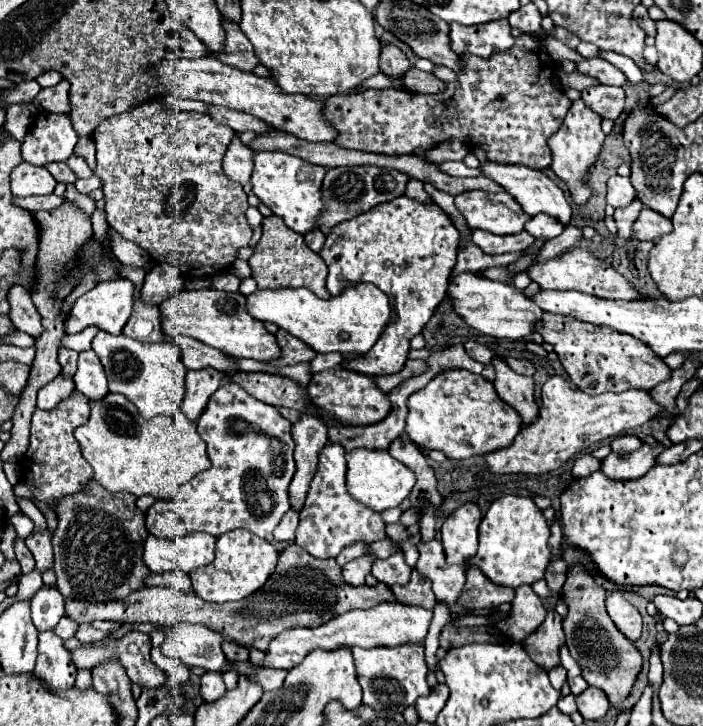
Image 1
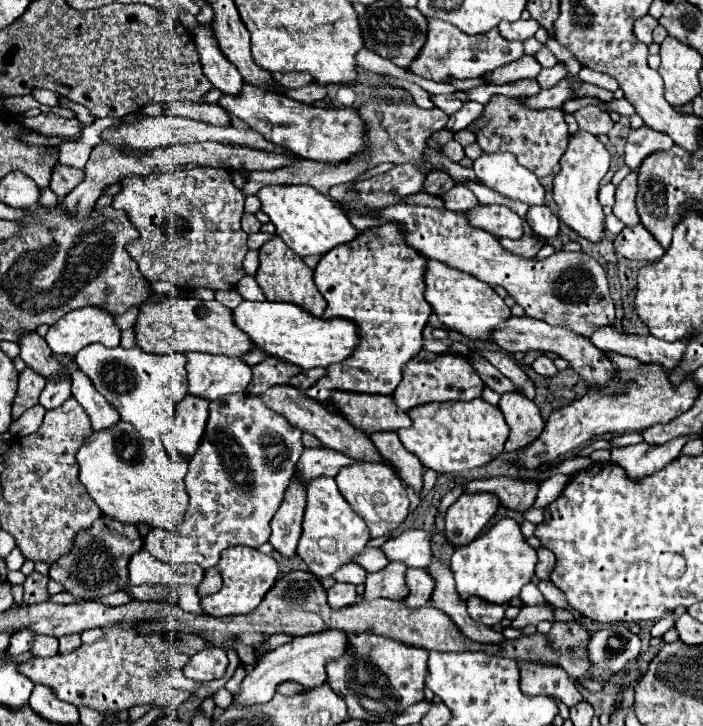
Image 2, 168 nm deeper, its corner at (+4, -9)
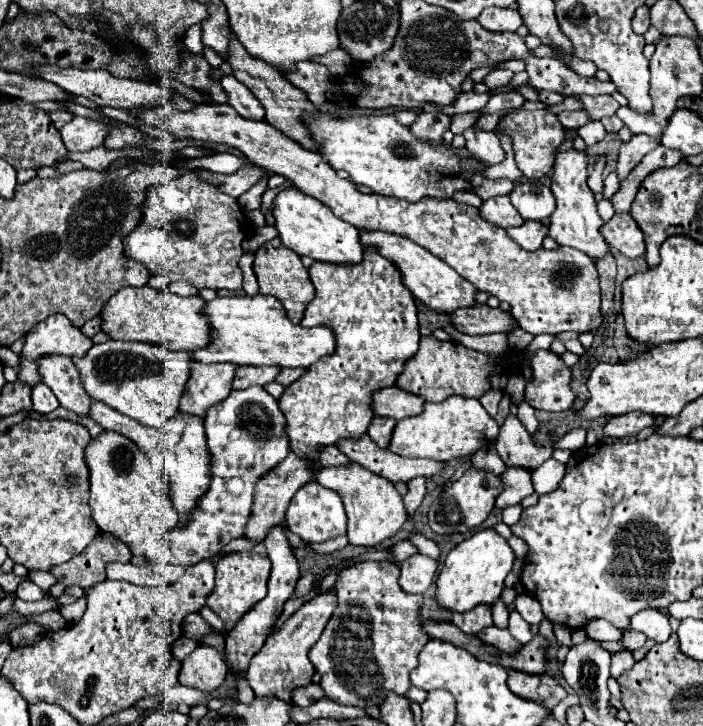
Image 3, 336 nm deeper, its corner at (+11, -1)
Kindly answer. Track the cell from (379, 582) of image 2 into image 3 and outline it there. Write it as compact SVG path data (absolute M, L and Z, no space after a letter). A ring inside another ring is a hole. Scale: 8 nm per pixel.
M389 560L361 562L341 572L335 582L337 608L331 620L327 622L321 638L309 650L309 660L313 662L315 670L321 674L319 684L325 690L325 696L343 706L355 706L365 710L367 706L383 704L389 692L405 696L411 688L409 674L413 668L417 668L417 656L423 644L429 640L429 636L423 632L419 618L423 596L403 592L397 582L399 572L401 572L399 564Z

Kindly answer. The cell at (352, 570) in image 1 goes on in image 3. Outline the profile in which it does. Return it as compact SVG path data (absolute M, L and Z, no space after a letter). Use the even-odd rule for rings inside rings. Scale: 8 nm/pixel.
M335 588L317 594L309 602L303 602L303 606L295 614L291 614L291 618L275 634L271 634L265 640L261 652L257 652L257 656L253 656L249 670L245 674L257 696L273 694L277 698L291 700L293 688L305 686L311 682L315 668L309 660L309 648L319 640L325 624L329 622L331 614L335 610L335 604L337 604Z

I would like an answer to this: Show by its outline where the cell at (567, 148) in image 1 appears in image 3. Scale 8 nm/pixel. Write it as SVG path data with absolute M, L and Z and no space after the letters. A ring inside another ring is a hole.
M569 148L569 152L557 154L555 166L553 166L553 178L551 178L551 192L557 200L557 208L549 218L551 220L549 236L557 240L561 246L571 246L585 252L591 258L601 258L609 252L609 246L599 232L603 226L603 220L597 212L595 196L587 186L587 164L589 164L587 150Z

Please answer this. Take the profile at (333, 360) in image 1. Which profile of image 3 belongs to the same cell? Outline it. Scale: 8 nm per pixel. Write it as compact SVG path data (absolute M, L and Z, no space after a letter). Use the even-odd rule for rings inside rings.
M283 368L275 380L277 380L281 386L289 386L289 384L293 384L295 380L299 380L303 374L305 374L305 368Z

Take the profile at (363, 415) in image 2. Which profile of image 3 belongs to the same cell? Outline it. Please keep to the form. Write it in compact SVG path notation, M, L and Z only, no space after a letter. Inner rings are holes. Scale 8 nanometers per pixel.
M389 386L373 392L371 410L375 416L403 420L415 416L417 412L421 412L421 408L423 408L423 400L419 396L413 396L397 386Z

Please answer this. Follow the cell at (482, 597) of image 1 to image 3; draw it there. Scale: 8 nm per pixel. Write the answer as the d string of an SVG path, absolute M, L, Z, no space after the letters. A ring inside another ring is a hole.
M483 604L481 608L473 608L473 612L453 612L453 624L467 634L477 634L485 626L493 624L491 606Z

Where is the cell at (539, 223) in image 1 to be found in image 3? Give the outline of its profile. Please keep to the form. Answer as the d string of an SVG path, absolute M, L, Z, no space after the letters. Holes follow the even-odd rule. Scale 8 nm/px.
M523 182L509 194L523 220L545 220L555 210L555 198L541 182Z

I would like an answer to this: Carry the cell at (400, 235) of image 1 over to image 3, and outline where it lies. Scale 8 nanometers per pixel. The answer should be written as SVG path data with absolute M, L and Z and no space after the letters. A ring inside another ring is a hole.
M363 248L361 264L321 264L313 262L309 268L311 282L315 286L315 298L307 304L303 326L331 324L337 336L337 348L331 356L323 356L317 364L311 364L307 372L285 388L279 408L287 418L287 434L291 440L291 450L309 460L317 460L315 450L321 446L337 444L339 438L359 438L367 432L373 412L371 412L371 394L379 388L395 384L397 374L401 372L405 360L417 352L419 344L419 324L417 324L417 306L413 294L403 284L399 268L383 258L375 248ZM327 388L333 398L327 398Z

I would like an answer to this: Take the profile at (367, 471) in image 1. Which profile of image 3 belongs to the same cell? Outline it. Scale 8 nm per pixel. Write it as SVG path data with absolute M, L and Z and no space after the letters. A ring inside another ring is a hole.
M351 462L347 466L333 466L333 468L321 468L315 476L315 480L335 490L343 504L349 518L347 524L347 536L351 544L357 546L375 546L383 542L385 538L391 538L407 520L407 510L403 504L401 494L395 490L395 484L391 480L385 480L383 476L377 476L369 472L367 468L361 468L361 464Z

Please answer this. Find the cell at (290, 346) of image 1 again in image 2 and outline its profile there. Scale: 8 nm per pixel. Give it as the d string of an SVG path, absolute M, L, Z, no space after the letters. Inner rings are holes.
M266 358L260 364L252 366L252 384L248 384L250 394L262 394L272 386L288 384L292 376L296 376L300 368L292 368L292 364L280 364L280 360Z

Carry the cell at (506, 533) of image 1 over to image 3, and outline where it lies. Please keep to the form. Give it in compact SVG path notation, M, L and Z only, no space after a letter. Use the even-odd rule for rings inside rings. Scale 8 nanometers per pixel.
M493 528L475 532L471 538L457 544L445 558L443 570L437 580L437 600L443 608L465 612L477 604L493 604L503 588L505 578L515 562L515 552L507 544L507 538L497 534Z

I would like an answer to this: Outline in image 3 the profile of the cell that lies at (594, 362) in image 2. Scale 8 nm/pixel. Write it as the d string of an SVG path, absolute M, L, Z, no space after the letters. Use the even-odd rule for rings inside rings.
M477 304L473 308L459 308L451 314L453 326L463 334L495 334L503 332L509 334L517 328L517 320L513 320L513 314L491 308L487 304Z

